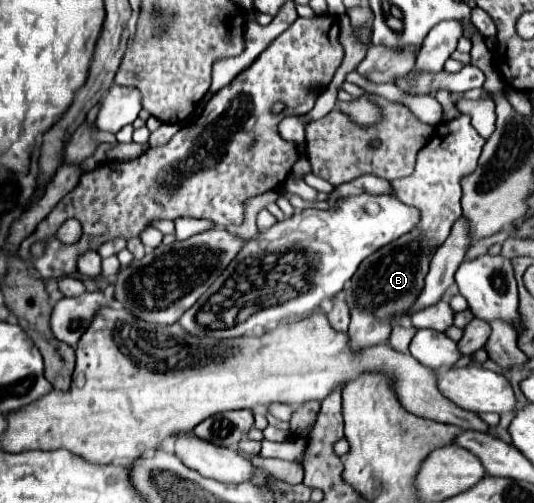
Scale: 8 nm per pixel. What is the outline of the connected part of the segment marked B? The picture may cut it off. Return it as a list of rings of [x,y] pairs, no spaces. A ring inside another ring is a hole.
[[[466,114],[460,116],[458,120],[440,124],[434,132],[444,134],[434,134],[432,140],[420,150],[416,170],[406,178],[392,182],[396,190],[394,196],[400,198],[404,204],[416,206],[422,212],[420,224],[404,238],[398,238],[396,242],[368,256],[344,288],[352,316],[348,330],[350,336],[348,344],[352,352],[388,340],[392,332],[392,322],[388,318],[392,318],[392,314],[404,314],[406,310],[410,310],[410,306],[416,302],[416,298],[424,288],[428,264],[422,264],[422,256],[432,256],[436,248],[448,238],[452,222],[456,222],[456,218],[462,216],[460,178],[472,172],[472,168],[476,168],[476,162],[480,158],[486,140],[474,130]]]

